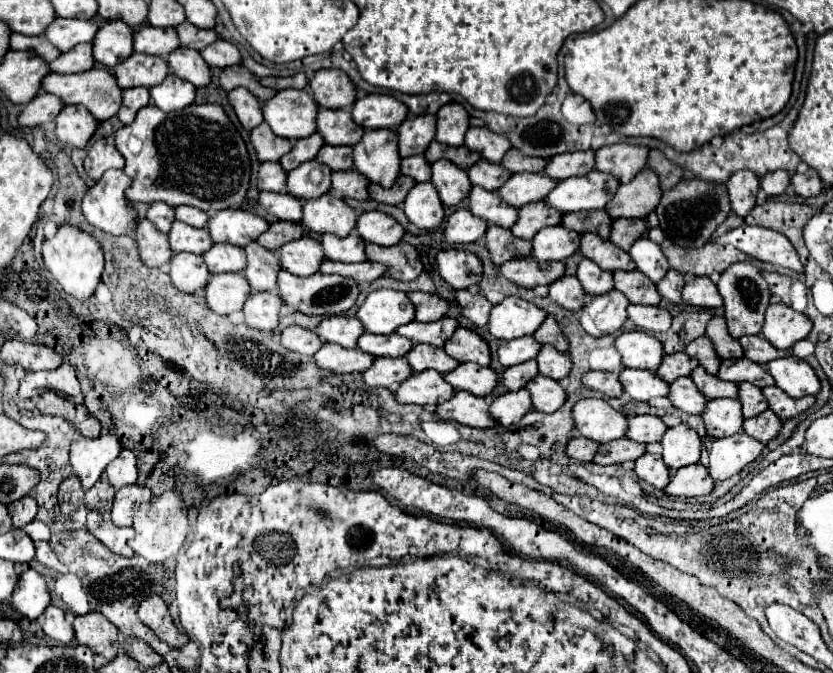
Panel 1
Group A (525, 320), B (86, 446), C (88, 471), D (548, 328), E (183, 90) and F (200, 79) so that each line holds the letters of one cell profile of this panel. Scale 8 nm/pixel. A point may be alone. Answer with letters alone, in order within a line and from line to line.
A
B C
D
E
F

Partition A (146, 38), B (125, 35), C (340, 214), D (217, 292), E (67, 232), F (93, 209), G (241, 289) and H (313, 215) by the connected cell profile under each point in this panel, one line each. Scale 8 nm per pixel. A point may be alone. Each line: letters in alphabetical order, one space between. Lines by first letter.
A
B
C H
D G
E
F

